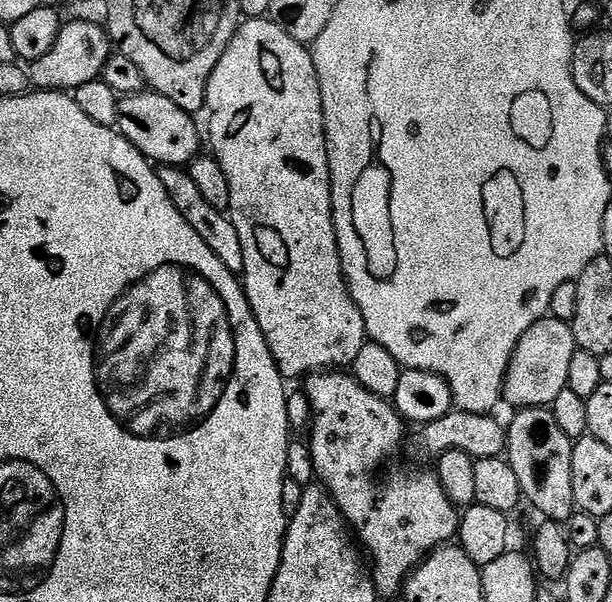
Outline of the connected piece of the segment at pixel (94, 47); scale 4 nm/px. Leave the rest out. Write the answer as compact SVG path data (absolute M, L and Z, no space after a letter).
M73 20L62 23L61 33L55 42L55 46L51 46L51 50L47 50L47 54L43 54L43 58L32 61L28 65L29 83L37 90L72 90L83 86L83 82L91 82L100 77L101 71L107 66L107 58L113 55L115 51L114 45L109 39L109 33L104 27L101 28L93 20Z

